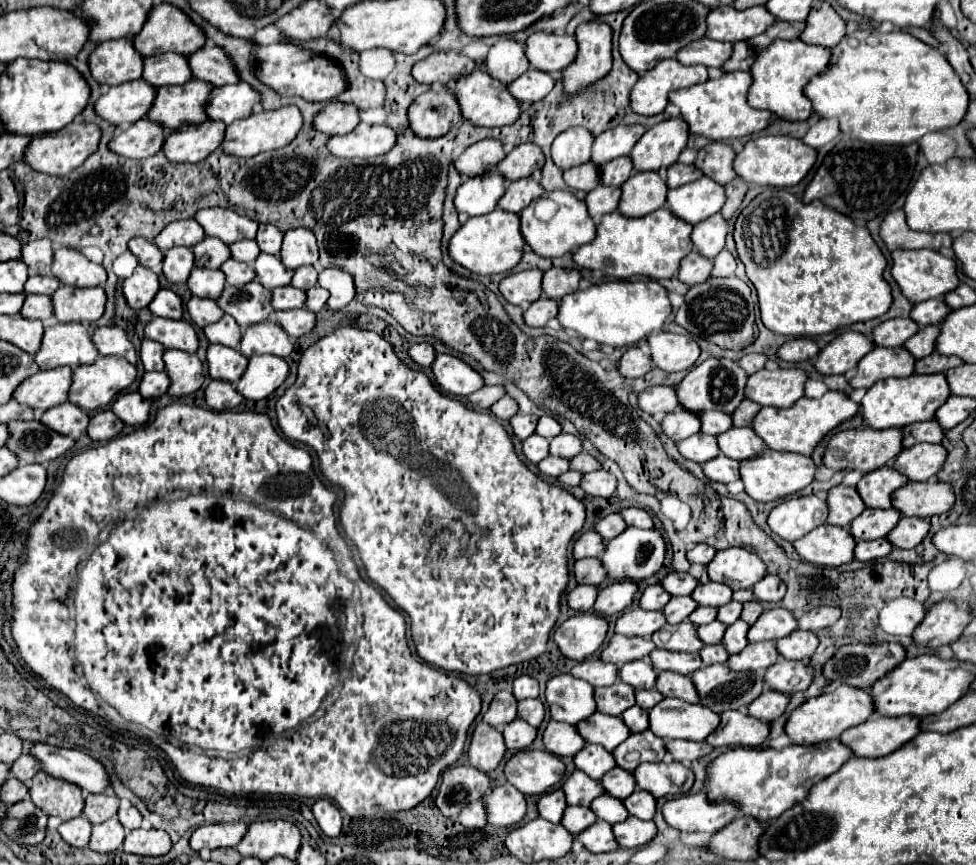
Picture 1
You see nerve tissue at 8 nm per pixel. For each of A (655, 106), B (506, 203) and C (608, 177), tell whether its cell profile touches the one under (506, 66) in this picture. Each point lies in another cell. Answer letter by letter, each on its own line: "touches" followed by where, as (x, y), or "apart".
A: apart
B: apart
C: apart

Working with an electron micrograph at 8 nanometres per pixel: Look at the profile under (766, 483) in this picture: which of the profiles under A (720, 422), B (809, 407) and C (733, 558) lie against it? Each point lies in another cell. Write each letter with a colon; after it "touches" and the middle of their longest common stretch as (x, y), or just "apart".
A: apart
B: touches (788, 451)
C: apart

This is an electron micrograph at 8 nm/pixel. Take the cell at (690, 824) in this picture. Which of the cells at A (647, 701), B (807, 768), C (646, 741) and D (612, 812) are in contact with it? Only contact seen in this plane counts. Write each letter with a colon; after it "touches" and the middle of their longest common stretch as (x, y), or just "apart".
A: apart
B: touches (721, 801)
C: apart
D: apart

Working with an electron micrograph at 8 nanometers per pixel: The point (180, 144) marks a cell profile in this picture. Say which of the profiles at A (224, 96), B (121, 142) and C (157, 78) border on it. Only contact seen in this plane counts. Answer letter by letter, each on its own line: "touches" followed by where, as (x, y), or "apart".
A: touches (218, 120)
B: touches (163, 141)
C: apart

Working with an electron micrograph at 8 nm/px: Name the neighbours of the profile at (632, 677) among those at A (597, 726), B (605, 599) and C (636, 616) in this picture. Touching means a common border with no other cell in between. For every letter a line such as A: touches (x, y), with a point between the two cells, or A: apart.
A: apart
B: apart
C: apart

